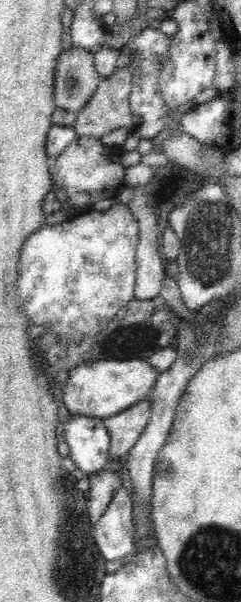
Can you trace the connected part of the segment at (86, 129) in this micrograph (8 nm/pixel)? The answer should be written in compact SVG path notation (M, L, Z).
M124 66L118 71L114 71L109 77L102 79L91 99L87 101L82 109L76 111L76 121L73 127L78 136L101 139L103 135L111 133L113 129L131 126L131 117L133 117L133 114L131 114L129 107L129 95L132 77L133 72L127 66Z

